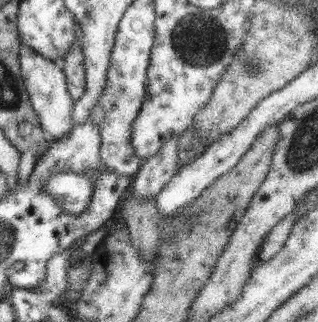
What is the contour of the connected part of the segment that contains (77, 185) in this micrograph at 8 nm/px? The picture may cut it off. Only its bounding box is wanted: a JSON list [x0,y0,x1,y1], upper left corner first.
[44,171,94,214]

